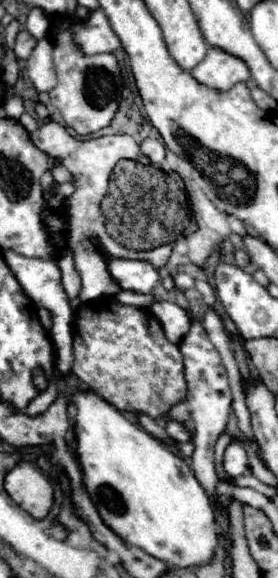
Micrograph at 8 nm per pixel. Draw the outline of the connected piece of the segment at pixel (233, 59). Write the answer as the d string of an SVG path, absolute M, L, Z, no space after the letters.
M210 47L206 57L190 73L196 81L222 91L230 89L238 81L250 79L250 71L246 63L236 55L228 55L226 51L220 51L218 47Z

